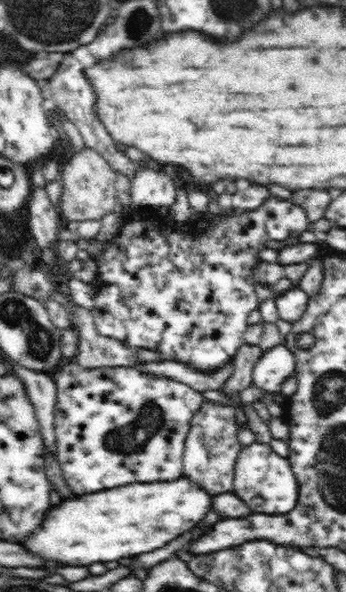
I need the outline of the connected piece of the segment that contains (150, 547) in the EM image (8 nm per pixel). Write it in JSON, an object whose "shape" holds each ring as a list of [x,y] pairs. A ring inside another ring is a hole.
{"shape":[[[186,477],[172,482],[134,483],[122,489],[68,497],[56,507],[50,507],[44,523],[28,539],[20,541],[20,546],[38,556],[44,564],[58,561],[70,567],[118,561],[130,555],[144,555],[144,551],[148,555],[192,529],[196,525],[194,521],[206,517],[210,505],[210,494]]]}

